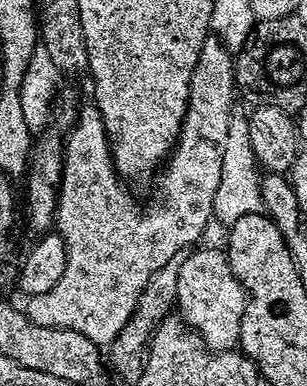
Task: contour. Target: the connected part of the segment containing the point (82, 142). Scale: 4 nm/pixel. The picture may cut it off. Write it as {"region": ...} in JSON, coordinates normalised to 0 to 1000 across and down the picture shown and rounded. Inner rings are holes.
{"region":[[[684,88],[645,140],[645,171],[632,171],[632,192],[619,202],[619,254],[586,329],[586,355],[515,446],[521,500],[508,521],[472,539],[430,510],[427,492],[404,479],[414,474],[365,422],[365,376],[352,370],[322,285],[287,275],[251,288],[248,316],[218,334],[208,363],[208,451],[195,466],[176,573],[179,598],[215,627],[215,702],[202,707],[202,720],[189,720],[189,741],[176,741],[176,751],[88,769],[85,806],[101,829],[124,834],[124,845],[254,855],[254,865],[280,865],[280,876],[309,891],[365,894],[397,845],[410,845],[417,826],[443,811],[450,772],[469,759],[469,744],[498,733],[505,715],[495,712],[528,702],[603,648],[622,645],[642,630],[635,622],[674,596],[678,578],[694,578],[697,503],[710,503],[710,472],[723,472],[723,409],[736,409],[736,378],[762,352],[756,267],[769,259],[769,238],[775,220],[759,127],[739,124],[713,93]]]}

